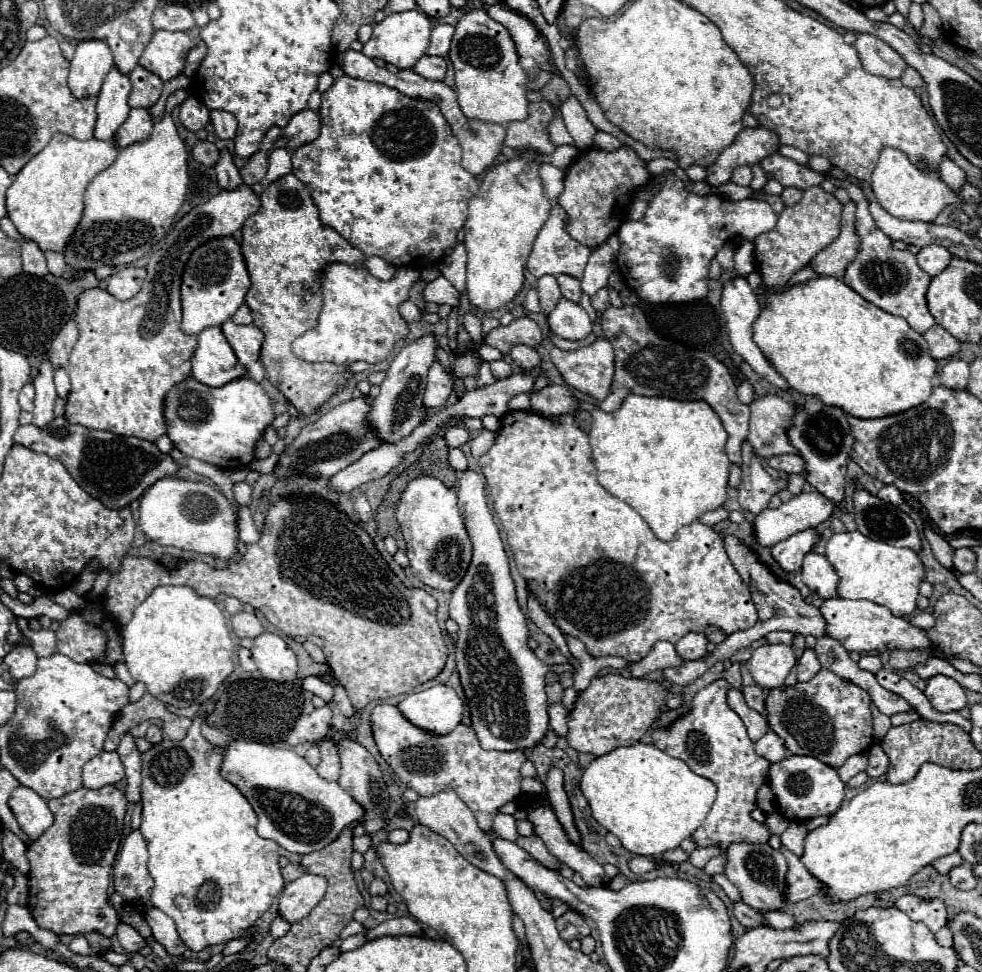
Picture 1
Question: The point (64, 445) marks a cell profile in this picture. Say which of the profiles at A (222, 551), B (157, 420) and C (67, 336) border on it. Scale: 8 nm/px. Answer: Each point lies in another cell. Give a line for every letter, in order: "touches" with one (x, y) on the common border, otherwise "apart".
A: touches (149, 487)
B: touches (107, 430)
C: apart

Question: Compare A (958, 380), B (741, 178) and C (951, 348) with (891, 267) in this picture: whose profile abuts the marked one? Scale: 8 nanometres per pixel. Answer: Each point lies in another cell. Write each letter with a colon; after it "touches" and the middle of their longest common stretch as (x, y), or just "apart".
A: apart
B: apart
C: touches (929, 327)

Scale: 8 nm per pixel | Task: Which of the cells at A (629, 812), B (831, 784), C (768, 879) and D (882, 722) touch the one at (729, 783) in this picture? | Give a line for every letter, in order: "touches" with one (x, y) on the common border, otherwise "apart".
A: touches (694, 773)
B: touches (767, 772)
C: touches (744, 841)
D: apart

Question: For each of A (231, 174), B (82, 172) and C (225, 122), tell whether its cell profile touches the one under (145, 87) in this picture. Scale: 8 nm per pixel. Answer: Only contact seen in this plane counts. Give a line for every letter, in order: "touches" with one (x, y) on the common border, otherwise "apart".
A: apart
B: apart
C: apart

